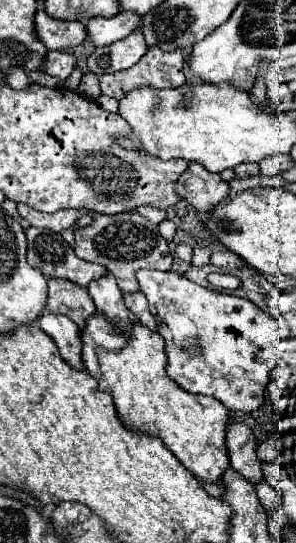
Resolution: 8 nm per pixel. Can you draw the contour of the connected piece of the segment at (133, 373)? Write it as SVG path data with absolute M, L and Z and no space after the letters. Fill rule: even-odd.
M96 313L80 331L82 359L88 373L94 377L94 345L98 353L100 373L98 383L102 391L110 391L116 411L124 427L154 435L178 457L188 471L204 483L220 483L224 471L230 467L226 447L226 427L230 411L214 397L190 395L166 375L168 357L164 353L164 339L142 325L120 333L100 313Z

